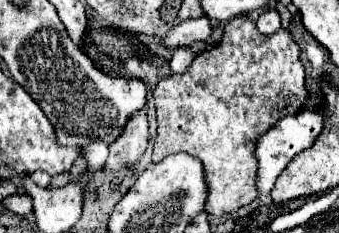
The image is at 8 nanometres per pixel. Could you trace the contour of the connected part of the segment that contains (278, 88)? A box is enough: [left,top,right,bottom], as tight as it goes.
[153,17,305,217]

